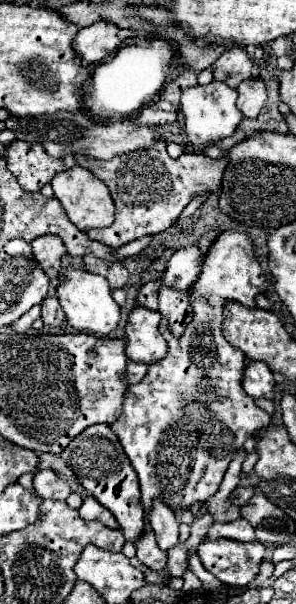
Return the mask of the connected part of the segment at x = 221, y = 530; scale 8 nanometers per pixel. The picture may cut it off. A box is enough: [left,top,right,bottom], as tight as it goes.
[206,519,256,541]

